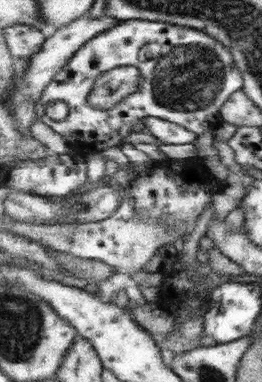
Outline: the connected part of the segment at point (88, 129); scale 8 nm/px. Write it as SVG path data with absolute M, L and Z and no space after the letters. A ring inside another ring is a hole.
M148 19L135 21L120 21L118 26L105 30L88 41L69 63L53 78L53 81L44 89L43 97L34 103L36 118L44 124L52 125L69 146L78 153L86 156L89 153L98 153L112 146L120 147L122 140L132 134L132 126L138 120L148 116L164 118L188 128L198 135L213 131L222 122L221 108L228 99L243 89L245 80L243 71L235 63L231 50L216 38L212 38L206 31L192 27L175 25L169 22L151 21ZM120 66L135 66L141 72L141 87L137 94L128 95L113 109L98 110L89 101L97 80L109 70ZM59 100L68 103L69 115L66 120L58 122L47 114L47 106L52 101Z

